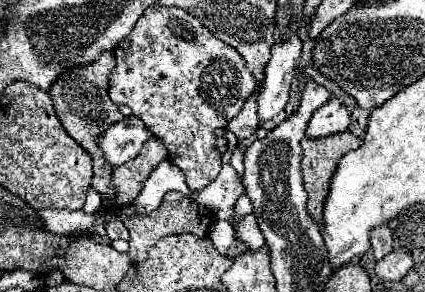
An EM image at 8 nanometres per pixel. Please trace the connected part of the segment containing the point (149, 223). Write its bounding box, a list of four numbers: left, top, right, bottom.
[123,191,215,263]

